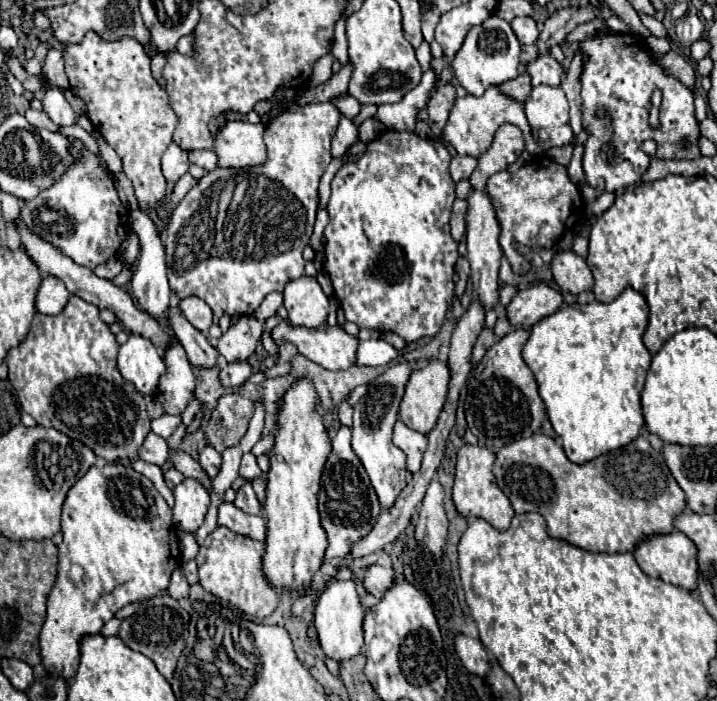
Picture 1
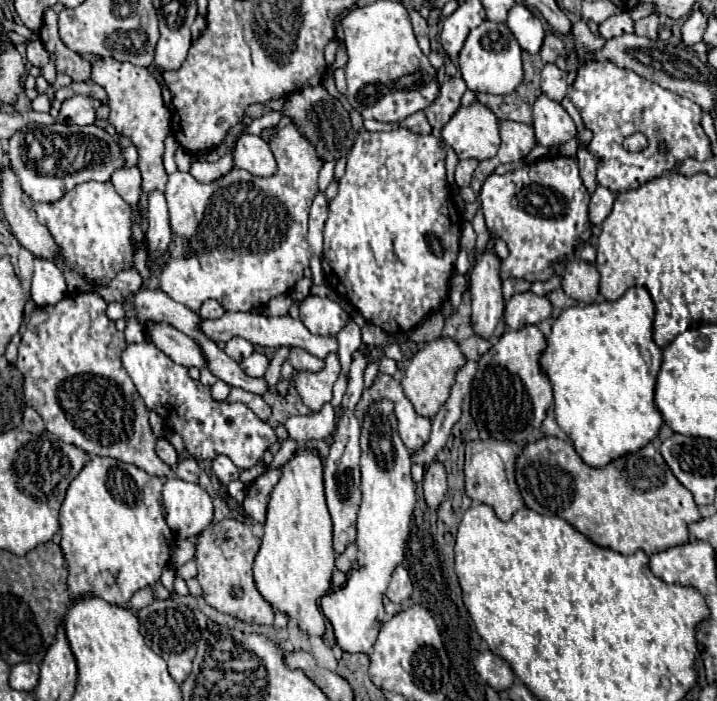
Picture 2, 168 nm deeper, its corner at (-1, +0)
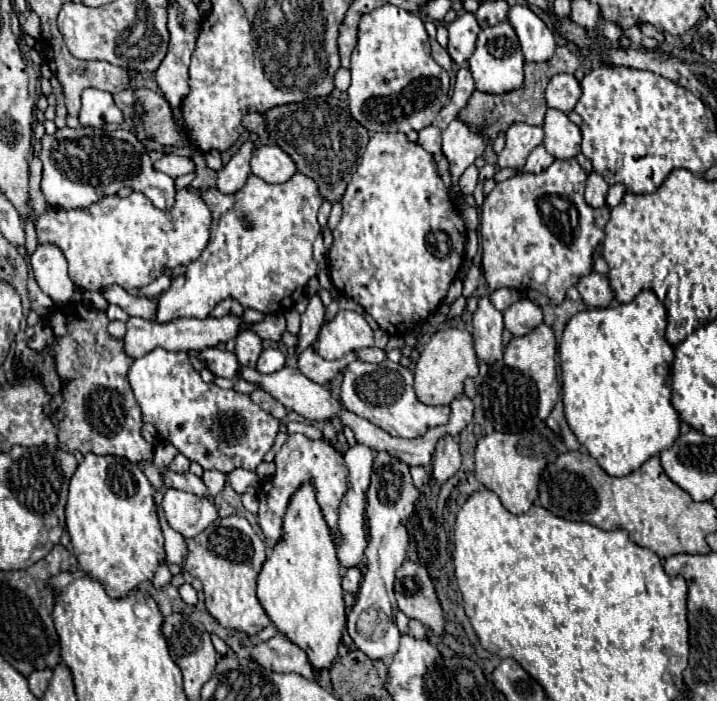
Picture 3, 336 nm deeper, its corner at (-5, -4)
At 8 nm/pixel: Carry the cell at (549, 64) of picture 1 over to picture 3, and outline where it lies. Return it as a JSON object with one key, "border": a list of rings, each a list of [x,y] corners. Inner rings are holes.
{"border":[[[556,74],[546,88],[546,102],[550,108],[568,114],[574,110],[580,94],[580,84],[572,74]]]}

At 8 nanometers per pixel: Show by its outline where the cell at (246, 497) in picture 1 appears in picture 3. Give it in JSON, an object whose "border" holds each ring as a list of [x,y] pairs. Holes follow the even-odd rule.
{"border":[[[290,434],[288,440],[284,442],[284,446],[274,456],[274,464],[276,464],[274,478],[264,482],[260,492],[258,492],[258,502],[260,502],[258,524],[260,524],[266,540],[276,542],[284,536],[282,520],[284,520],[284,514],[286,514],[286,508],[290,504],[292,494],[302,484],[312,482],[312,486],[316,490],[316,500],[318,500],[320,510],[324,514],[324,520],[326,520],[326,524],[332,532],[334,544],[338,546],[338,508],[340,508],[340,502],[342,502],[344,494],[350,488],[348,472],[346,472],[346,464],[342,460],[342,454],[332,444],[328,444],[324,440],[312,440],[304,434]]]}

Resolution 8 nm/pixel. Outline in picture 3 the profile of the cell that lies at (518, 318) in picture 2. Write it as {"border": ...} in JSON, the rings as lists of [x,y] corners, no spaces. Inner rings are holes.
{"border":[[[528,298],[518,300],[508,310],[504,310],[504,326],[514,336],[524,336],[526,332],[534,330],[538,324],[542,324],[542,310],[538,304],[534,304]]]}

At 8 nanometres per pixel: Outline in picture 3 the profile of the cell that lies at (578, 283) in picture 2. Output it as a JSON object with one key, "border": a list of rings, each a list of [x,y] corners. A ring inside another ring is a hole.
{"border":[[[590,272],[588,276],[580,278],[576,288],[584,304],[590,308],[608,308],[614,300],[614,292],[608,284],[608,276],[598,274],[598,272]]]}

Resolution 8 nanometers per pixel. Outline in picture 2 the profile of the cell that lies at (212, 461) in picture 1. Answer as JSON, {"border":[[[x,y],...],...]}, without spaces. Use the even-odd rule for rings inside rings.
{"border":[[[216,456],[212,460],[212,470],[220,478],[222,484],[228,484],[238,478],[238,468],[234,466],[234,462],[228,456]]]}

